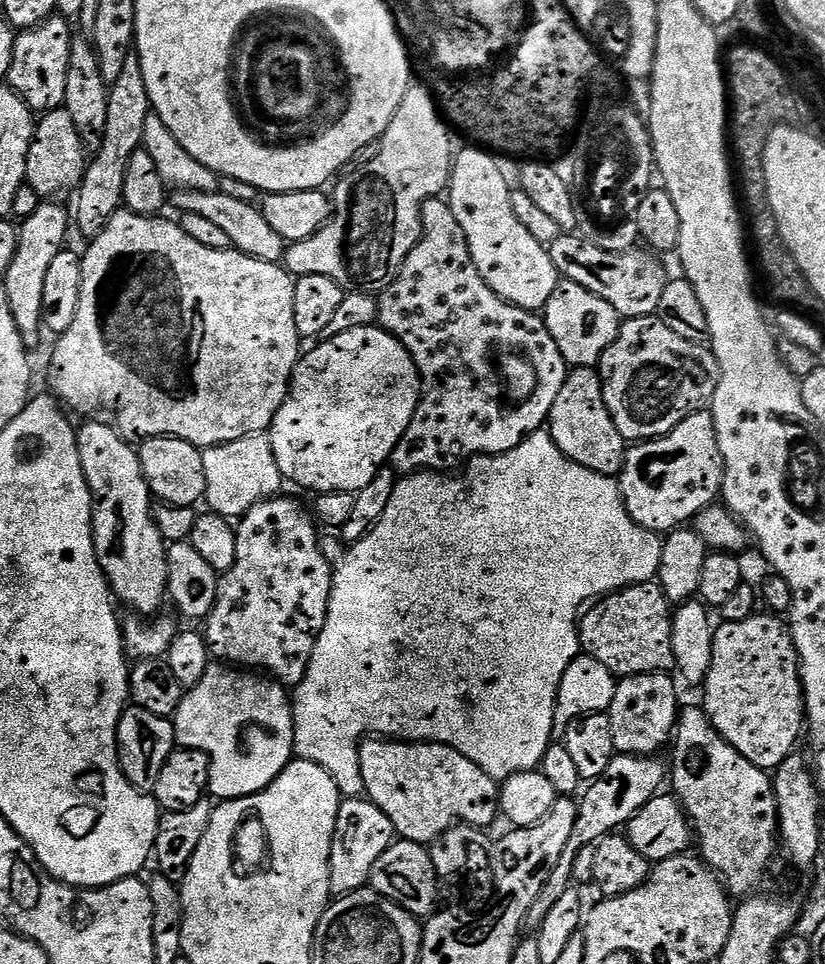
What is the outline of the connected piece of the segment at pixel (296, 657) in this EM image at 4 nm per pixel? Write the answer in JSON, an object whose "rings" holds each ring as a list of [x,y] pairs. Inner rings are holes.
{"rings":[[[284,494],[260,500],[239,518],[235,525],[238,555],[234,558],[234,566],[220,576],[218,598],[206,621],[208,650],[217,661],[259,670],[285,686],[302,682],[314,646],[322,634],[322,626],[326,626],[328,603],[334,589],[332,568],[319,549],[321,533],[316,532],[315,527],[309,509],[307,512],[298,501],[287,500]]]}

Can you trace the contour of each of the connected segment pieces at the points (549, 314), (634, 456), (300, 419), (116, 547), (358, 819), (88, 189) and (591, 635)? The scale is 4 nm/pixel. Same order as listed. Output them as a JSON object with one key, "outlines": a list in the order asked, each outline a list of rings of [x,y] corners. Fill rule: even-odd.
{"outlines":[[[[561,279],[554,294],[550,294],[542,315],[554,342],[558,342],[558,350],[562,350],[562,358],[577,368],[599,365],[606,349],[618,338],[622,323],[622,317],[610,302],[606,302],[606,298],[598,298],[598,294],[590,294],[586,286],[578,286],[578,282],[566,279]]],[[[711,411],[690,414],[656,440],[633,443],[618,479],[626,510],[638,526],[667,534],[687,525],[721,495],[724,486],[724,459],[718,450]]],[[[373,326],[370,328],[359,328],[358,330],[346,330],[329,340],[320,340],[315,346],[303,353],[300,361],[296,364],[296,369],[292,371],[292,383],[288,389],[288,397],[278,410],[278,414],[272,420],[270,429],[270,439],[272,441],[274,459],[278,464],[278,470],[283,479],[290,485],[297,484],[300,488],[309,488],[312,494],[323,494],[326,492],[351,492],[353,494],[362,491],[370,482],[391,461],[394,446],[406,434],[406,426],[410,426],[410,418],[414,418],[416,407],[420,405],[420,394],[422,385],[420,383],[420,372],[414,366],[410,354],[398,342],[396,336],[392,336],[385,328]]],[[[111,423],[81,427],[76,441],[84,477],[92,491],[96,557],[108,579],[108,587],[121,605],[132,607],[129,609],[133,613],[155,617],[168,596],[168,549],[153,516],[154,497],[142,474],[139,451]]],[[[344,798],[340,801],[338,822],[334,822],[334,842],[330,846],[330,886],[333,897],[347,896],[365,887],[372,879],[374,862],[397,839],[390,818],[367,798]]],[[[134,54],[126,58],[122,74],[110,85],[106,102],[106,134],[100,147],[95,149],[96,156],[87,161],[84,177],[75,193],[76,212],[74,208],[74,228],[85,238],[97,236],[110,222],[114,213],[121,211],[124,202],[124,183],[126,166],[130,158],[141,151],[146,130],[146,118],[153,115],[150,94],[146,94],[146,78],[142,78],[140,60]]],[[[659,583],[632,584],[612,592],[591,605],[580,617],[580,647],[602,665],[613,672],[617,678],[637,676],[647,672],[671,673],[675,669],[674,646],[672,645],[672,614],[674,608],[669,604]]]]}

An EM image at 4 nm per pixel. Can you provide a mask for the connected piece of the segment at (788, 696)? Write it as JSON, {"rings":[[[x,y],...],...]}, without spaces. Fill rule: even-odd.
{"rings":[[[753,614],[744,621],[721,623],[715,629],[714,654],[710,674],[702,685],[702,707],[712,719],[712,724],[722,738],[742,758],[754,762],[754,766],[775,770],[786,757],[797,751],[796,739],[801,739],[806,728],[804,687],[800,681],[800,659],[792,641],[792,629],[779,615]]]}

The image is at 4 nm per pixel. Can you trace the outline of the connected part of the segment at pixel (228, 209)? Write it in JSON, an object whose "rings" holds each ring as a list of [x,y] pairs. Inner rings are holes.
{"rings":[[[182,188],[171,193],[170,204],[171,207],[173,204],[177,208],[177,213],[198,214],[209,222],[215,222],[229,236],[235,251],[244,252],[248,256],[271,264],[280,264],[283,261],[286,242],[282,238],[282,234],[277,234],[275,230],[271,229],[270,222],[266,222],[266,218],[255,203],[238,202],[238,198],[230,198],[218,190],[199,192]]]}

